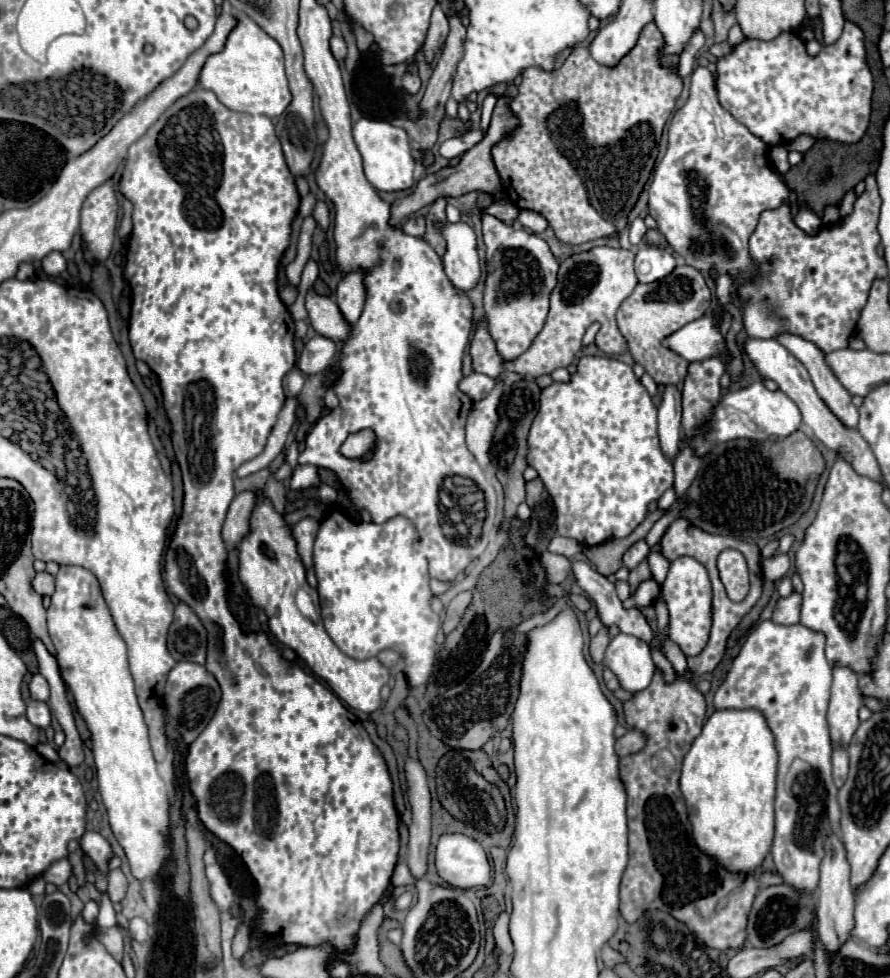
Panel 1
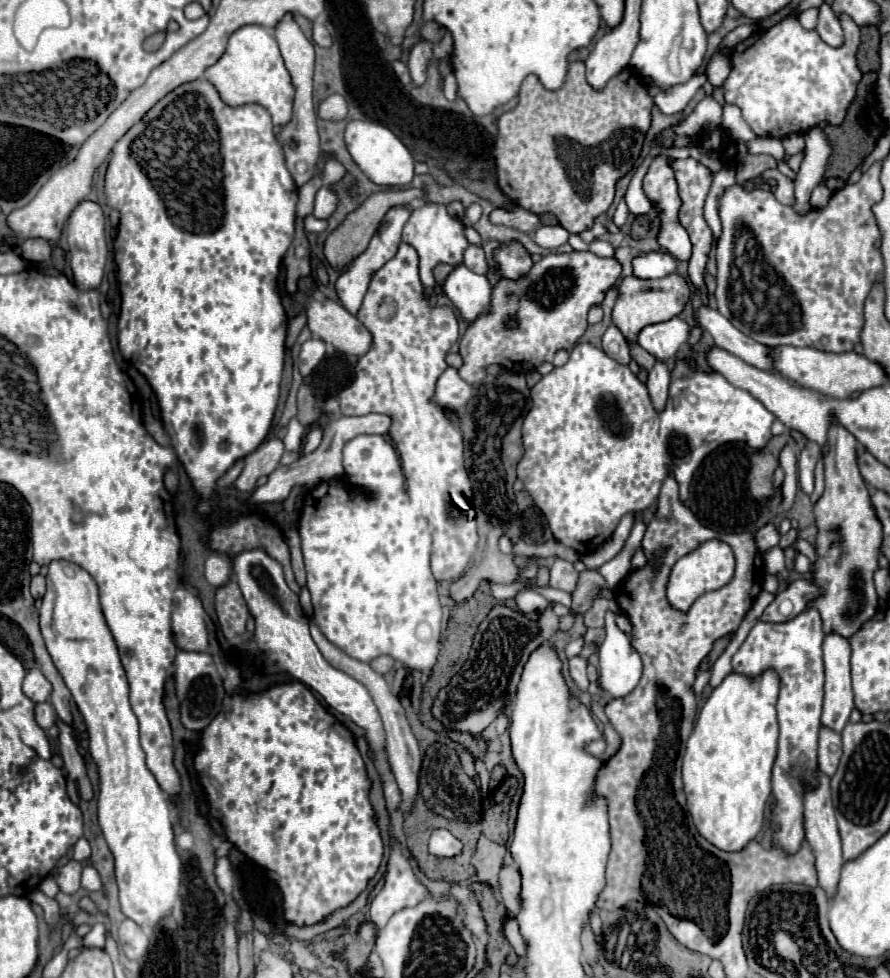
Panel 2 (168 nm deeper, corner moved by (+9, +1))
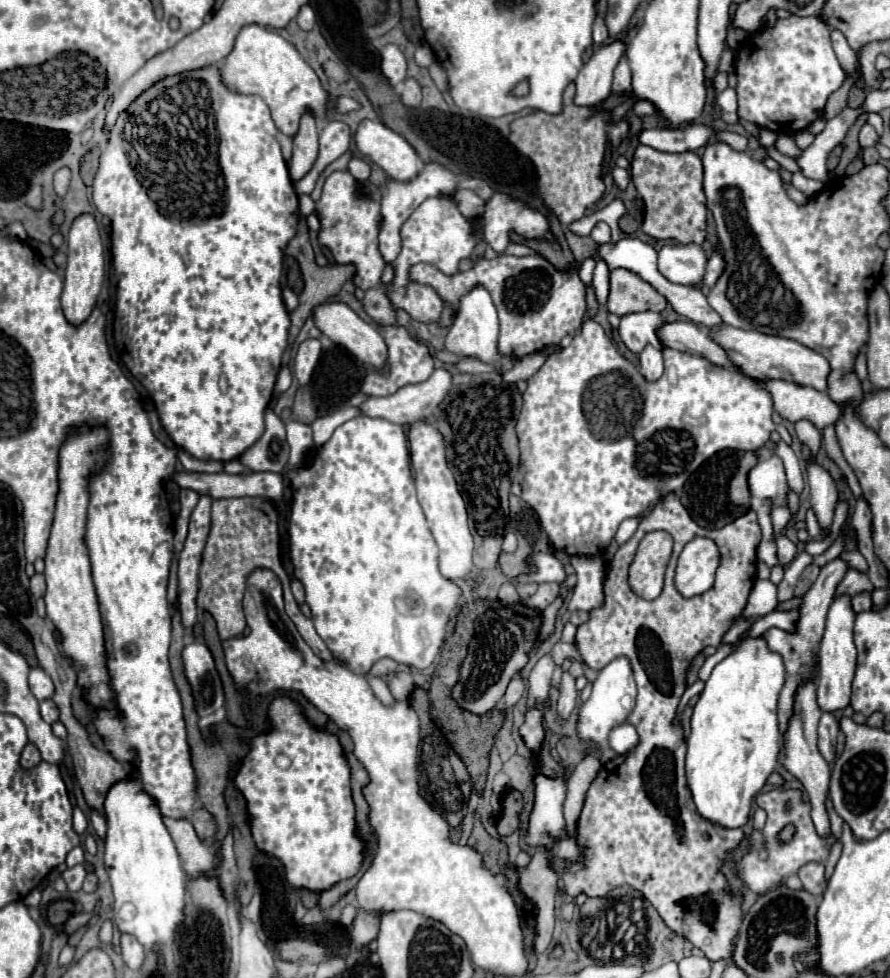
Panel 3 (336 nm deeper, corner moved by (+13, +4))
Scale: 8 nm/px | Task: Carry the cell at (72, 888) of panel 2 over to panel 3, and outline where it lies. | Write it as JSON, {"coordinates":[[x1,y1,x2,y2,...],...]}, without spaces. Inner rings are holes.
{"coordinates":[[74,865,74,867,68,867,68,869,62,873,62,879,66,881,66,887,68,887,68,891,70,891,70,893,80,891,82,881,84,881,84,875,86,875,84,865]]}

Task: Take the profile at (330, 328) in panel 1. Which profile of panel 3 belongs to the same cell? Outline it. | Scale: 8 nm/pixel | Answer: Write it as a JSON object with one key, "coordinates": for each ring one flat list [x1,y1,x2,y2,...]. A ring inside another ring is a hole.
{"coordinates":[[332,301,332,303,316,305,314,313,312,313,312,319,314,319,316,329,320,329,336,345,346,347,358,361,362,361,366,365,372,365,372,367,382,367,386,363,386,343,384,343,382,335,378,333,378,329,372,327,370,323,366,323,364,319,360,319,346,303]]}

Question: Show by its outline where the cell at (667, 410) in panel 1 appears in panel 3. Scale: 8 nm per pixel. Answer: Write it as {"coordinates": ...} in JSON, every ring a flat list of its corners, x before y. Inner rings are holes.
{"coordinates":[[648,345,640,353,640,373,644,375,646,381,658,381,662,377,662,371,664,371,662,351,654,349,652,345]]}

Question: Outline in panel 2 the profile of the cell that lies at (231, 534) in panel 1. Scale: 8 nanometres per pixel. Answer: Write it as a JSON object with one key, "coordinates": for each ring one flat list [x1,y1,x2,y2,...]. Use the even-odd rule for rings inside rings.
{"coordinates":[[272,434,258,450,250,452,244,458,244,470,236,480,236,490,252,492,258,476,268,476,280,466,282,454,284,454,284,444,276,434]]}

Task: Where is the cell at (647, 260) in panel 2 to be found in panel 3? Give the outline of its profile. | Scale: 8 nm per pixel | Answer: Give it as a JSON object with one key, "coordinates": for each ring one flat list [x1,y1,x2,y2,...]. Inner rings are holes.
{"coordinates":[[664,245,658,251,658,271,672,283,696,285,702,281,706,255,700,245]]}

